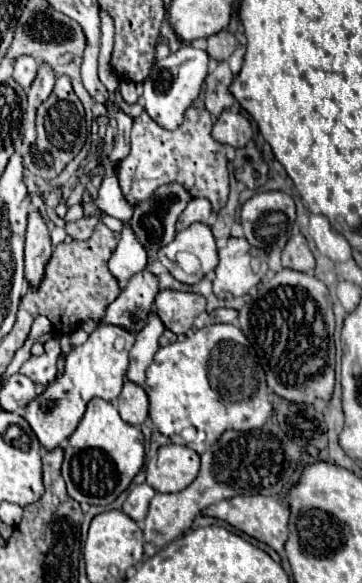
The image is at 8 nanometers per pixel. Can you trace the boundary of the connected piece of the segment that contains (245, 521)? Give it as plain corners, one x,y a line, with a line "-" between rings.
254,494
254,496
234,496
230,500
222,500
218,504
212,504
210,508
202,510
204,516
214,516
220,518
224,522
228,522
232,528
272,546
276,552
280,552
284,548
284,542
288,538
288,508
284,504
280,504
276,498
272,496
262,496
262,494

